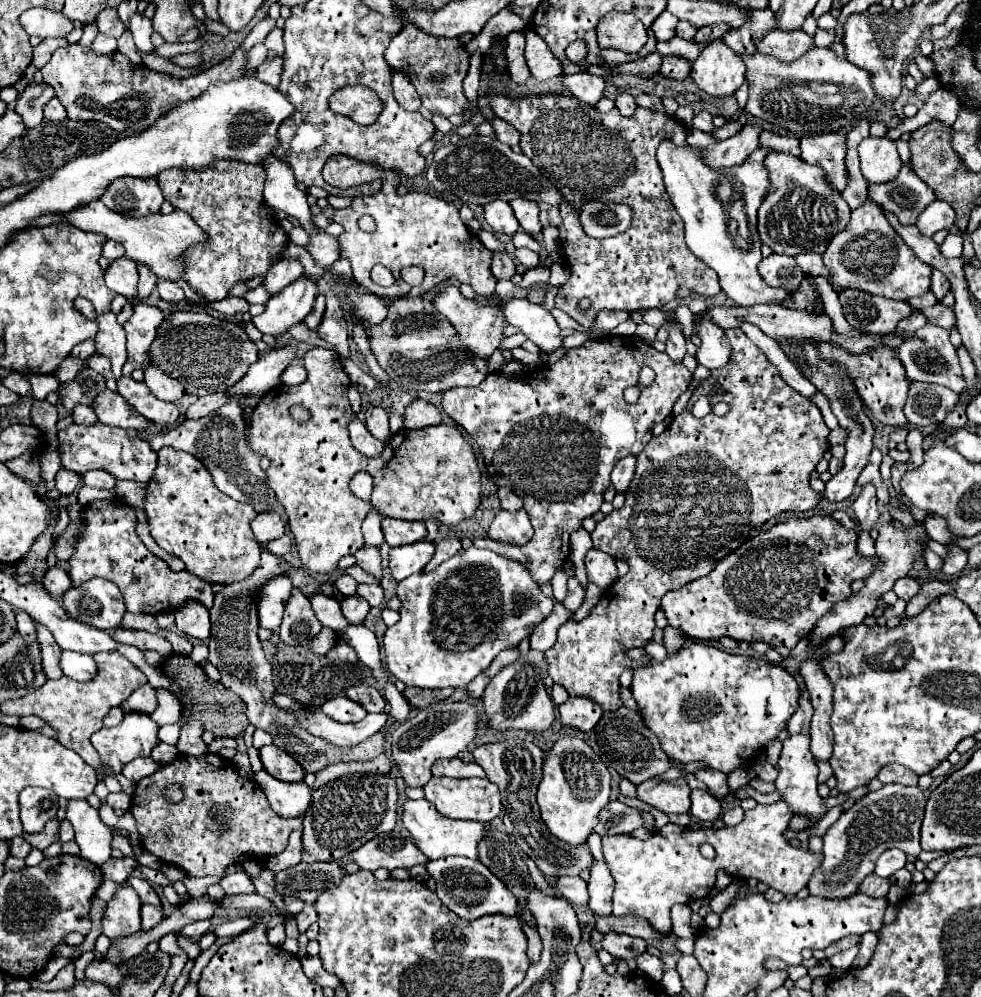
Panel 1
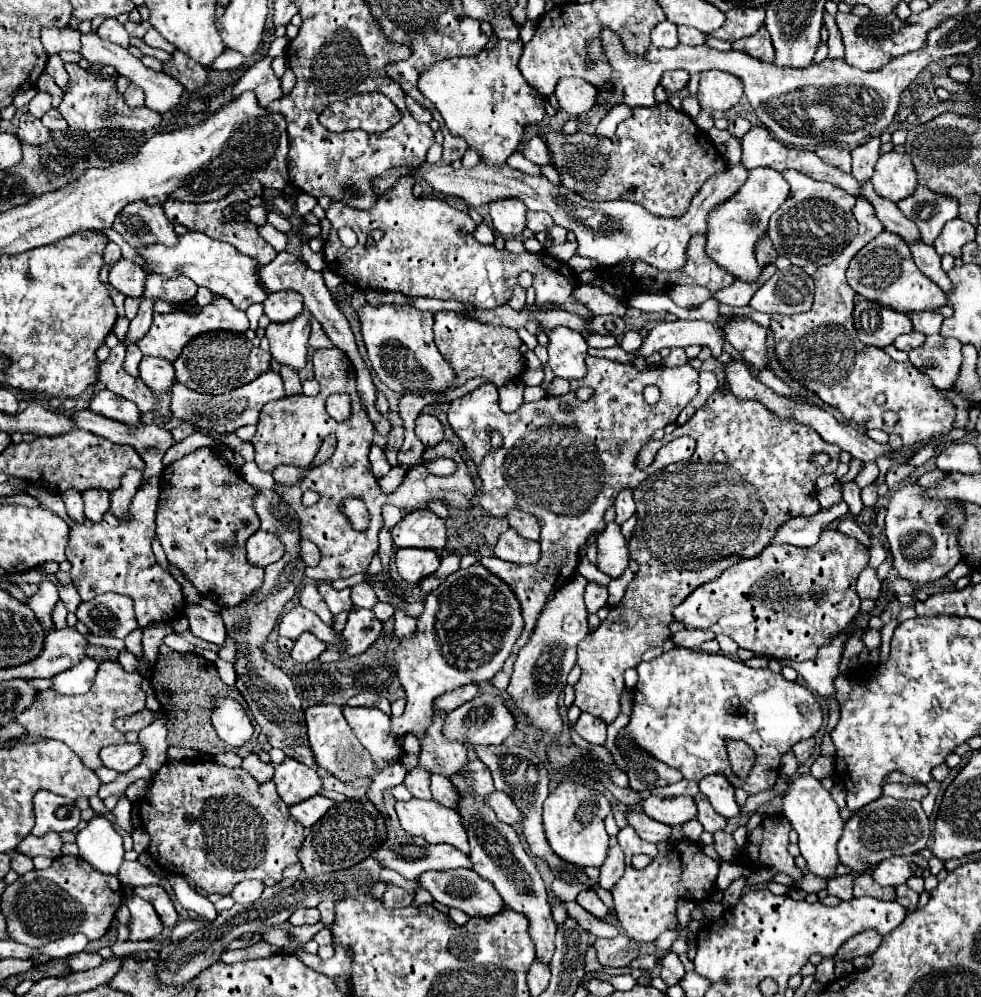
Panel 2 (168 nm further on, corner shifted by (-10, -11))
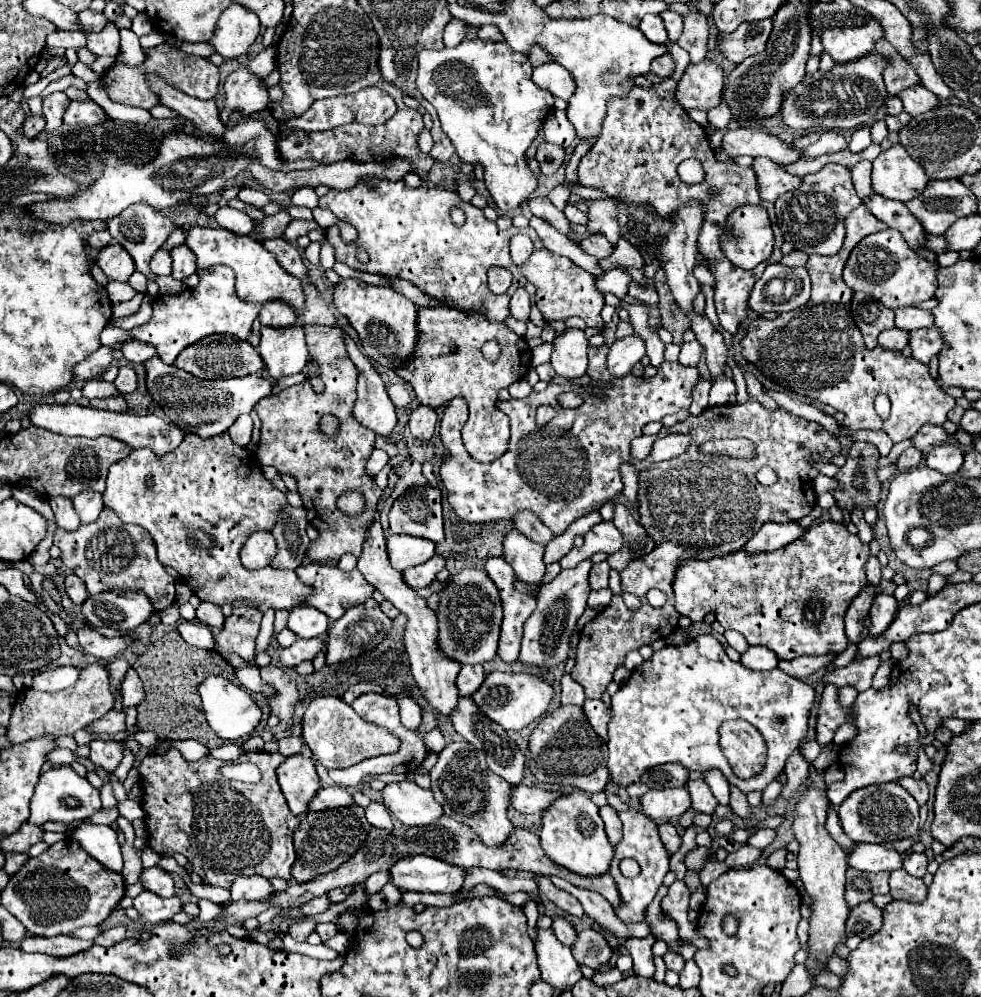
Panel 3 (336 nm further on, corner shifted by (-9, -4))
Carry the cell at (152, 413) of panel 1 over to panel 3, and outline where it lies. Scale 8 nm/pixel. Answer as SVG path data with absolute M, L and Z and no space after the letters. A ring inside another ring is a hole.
M123 366L123 368L119 368L119 376L115 378L113 386L121 394L129 394L129 392L133 392L137 388L137 374L129 366Z

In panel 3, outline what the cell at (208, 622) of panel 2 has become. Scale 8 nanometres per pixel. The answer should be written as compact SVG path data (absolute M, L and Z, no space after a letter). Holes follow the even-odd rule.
M201 602L197 606L197 620L207 624L207 626L213 626L213 628L221 628L223 622L225 622L225 616L221 612L219 606L213 606L213 604L207 604L207 602Z

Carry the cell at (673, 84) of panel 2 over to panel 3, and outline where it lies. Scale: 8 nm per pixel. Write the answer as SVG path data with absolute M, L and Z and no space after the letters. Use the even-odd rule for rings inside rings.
M663 54L661 58L655 58L655 60L653 60L651 72L657 74L659 78L669 78L669 76L673 74L673 68L675 68L675 62L673 62L671 54Z

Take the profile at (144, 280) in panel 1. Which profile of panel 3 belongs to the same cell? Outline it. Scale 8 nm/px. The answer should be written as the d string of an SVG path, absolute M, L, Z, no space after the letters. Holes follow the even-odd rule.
M115 344L109 348L99 348L97 352L93 352L93 356L89 356L83 362L79 362L77 366L73 366L73 378L77 378L77 382L81 382L81 380L89 380L91 376L101 376L113 360L113 356L111 356L113 348L121 348L121 344Z

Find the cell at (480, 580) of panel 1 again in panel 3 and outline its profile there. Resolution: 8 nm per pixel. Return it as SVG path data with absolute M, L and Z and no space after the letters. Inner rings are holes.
M465 568L455 576L453 582L445 584L439 592L441 602L437 610L439 618L439 646L449 656L461 664L483 664L497 654L499 630L501 630L501 598L493 580L483 570Z

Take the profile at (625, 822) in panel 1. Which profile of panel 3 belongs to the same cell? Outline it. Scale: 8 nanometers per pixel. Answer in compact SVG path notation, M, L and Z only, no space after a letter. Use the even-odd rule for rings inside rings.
M665 822L659 826L659 834L661 834L661 840L665 842L665 848L673 854L681 848L681 836L677 834L675 826L671 826L671 822Z

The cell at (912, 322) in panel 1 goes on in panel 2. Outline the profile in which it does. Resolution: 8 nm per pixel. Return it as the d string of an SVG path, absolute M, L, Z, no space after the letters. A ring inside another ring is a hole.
M912 331L912 333L906 333L906 335L898 337L898 339L894 341L894 347L896 347L896 349L902 349L902 351L910 351L910 349L922 345L924 339L926 339L924 333L914 333L914 331Z

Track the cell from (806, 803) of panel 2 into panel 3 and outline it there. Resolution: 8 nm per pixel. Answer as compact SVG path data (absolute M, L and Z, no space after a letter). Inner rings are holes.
M809 788L797 808L795 808L795 820L793 820L793 832L795 838L799 840L799 878L803 880L805 892L809 894L809 908L811 908L811 918L809 918L809 940L807 940L807 960L805 968L815 980L819 972L825 970L829 958L835 954L835 948L839 944L845 944L845 922L849 916L849 906L845 902L845 870L847 870L847 858L843 848L829 836L825 830L825 820L827 820L827 808L829 800L825 792L819 788Z

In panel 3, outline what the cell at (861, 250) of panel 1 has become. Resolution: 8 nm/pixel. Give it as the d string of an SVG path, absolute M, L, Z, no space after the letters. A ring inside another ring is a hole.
M883 230L871 236L865 236L849 254L843 270L843 280L853 292L865 292L877 298L883 306L895 310L903 306L917 306L923 300L935 296L937 290L937 270L939 262L929 262L927 258L917 256L915 250L901 238L897 230Z

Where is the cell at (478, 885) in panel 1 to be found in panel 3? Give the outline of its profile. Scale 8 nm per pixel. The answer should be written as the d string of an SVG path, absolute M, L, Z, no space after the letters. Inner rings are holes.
M405 856L389 868L391 884L399 890L441 892L453 894L463 886L465 874L461 868L441 862L431 856Z

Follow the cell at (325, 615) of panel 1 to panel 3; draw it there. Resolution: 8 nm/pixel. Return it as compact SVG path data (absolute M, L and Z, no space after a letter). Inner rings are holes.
M229 432L207 440L195 434L187 434L185 440L165 456L157 456L149 448L133 450L121 462L109 468L103 502L111 510L115 510L123 522L139 524L151 532L157 546L159 562L179 572L179 576L201 602L223 606L225 602L233 604L235 600L247 600L251 606L261 610L267 610L271 606L275 610L291 610L307 596L311 596L311 590L297 578L294 570L267 566L251 572L241 566L239 550L243 542L253 532L271 532L273 518L277 518L279 510L285 508L287 498L263 476L261 464L257 462L255 454L247 446L237 446L231 440Z

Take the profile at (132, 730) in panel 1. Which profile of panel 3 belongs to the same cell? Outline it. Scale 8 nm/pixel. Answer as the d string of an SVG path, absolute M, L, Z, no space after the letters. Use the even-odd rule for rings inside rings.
M95 738L89 742L89 760L95 766L113 772L115 766L121 762L121 758L123 758L123 748L119 742L103 738Z

